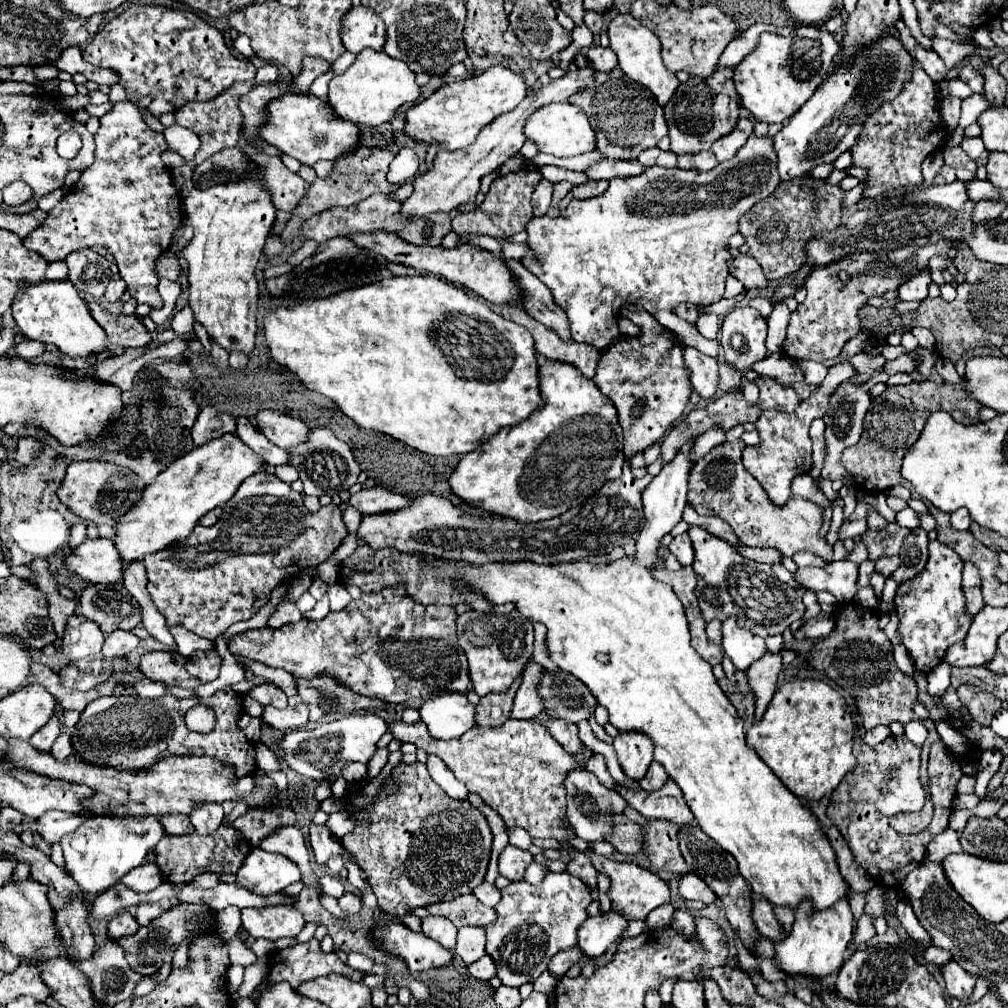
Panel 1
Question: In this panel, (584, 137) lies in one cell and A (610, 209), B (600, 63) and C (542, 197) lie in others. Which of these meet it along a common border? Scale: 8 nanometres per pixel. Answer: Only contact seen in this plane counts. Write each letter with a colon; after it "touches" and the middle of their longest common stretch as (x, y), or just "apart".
A: apart
B: apart
C: apart

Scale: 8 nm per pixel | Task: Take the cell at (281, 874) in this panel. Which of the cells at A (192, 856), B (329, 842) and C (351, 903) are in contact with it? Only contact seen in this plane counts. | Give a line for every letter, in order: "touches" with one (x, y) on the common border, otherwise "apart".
A: touches (243, 860)
B: apart
C: apart

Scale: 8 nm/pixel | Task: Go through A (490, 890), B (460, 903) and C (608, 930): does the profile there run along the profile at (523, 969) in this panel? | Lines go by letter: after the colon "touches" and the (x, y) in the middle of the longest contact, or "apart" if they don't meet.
A: touches (499, 900)
B: touches (495, 918)
C: touches (578, 929)

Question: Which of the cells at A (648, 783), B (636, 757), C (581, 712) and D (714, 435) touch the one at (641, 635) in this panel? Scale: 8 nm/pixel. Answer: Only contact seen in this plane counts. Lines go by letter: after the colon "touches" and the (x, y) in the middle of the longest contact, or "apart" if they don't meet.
A: touches (663, 767)
B: touches (643, 735)
C: touches (583, 683)
D: touches (692, 451)

